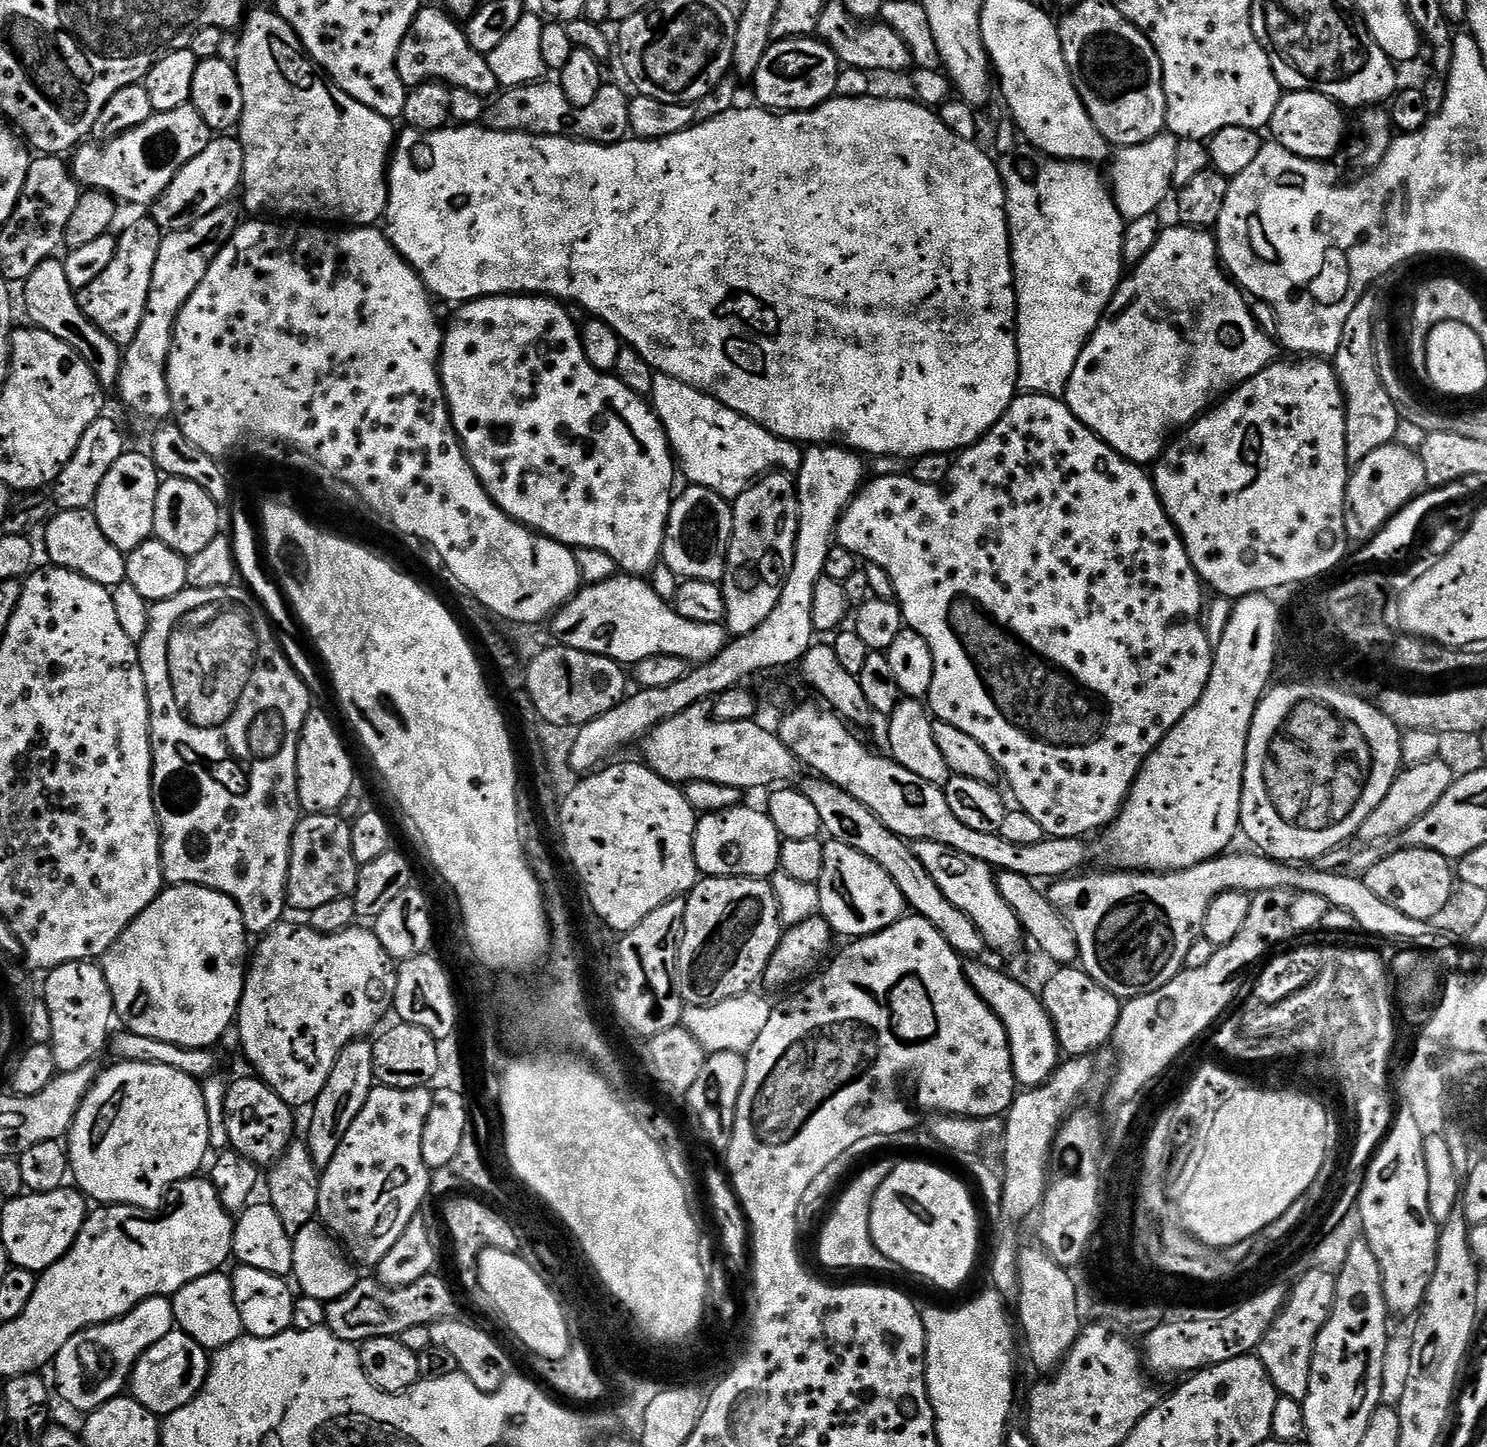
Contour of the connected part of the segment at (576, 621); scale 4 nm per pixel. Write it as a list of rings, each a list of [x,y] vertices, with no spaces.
[[[617,574],[601,584],[581,587],[575,597],[551,617],[551,624],[553,634],[560,639],[557,641],[563,647],[605,656],[621,666],[634,666],[642,662],[642,658],[654,658],[658,654],[682,658],[692,666],[704,664],[708,660],[713,660],[728,645],[730,639],[730,633],[724,624],[690,622],[690,618],[682,618],[682,614],[678,614],[669,601],[654,594],[652,585],[647,579],[627,574]]]

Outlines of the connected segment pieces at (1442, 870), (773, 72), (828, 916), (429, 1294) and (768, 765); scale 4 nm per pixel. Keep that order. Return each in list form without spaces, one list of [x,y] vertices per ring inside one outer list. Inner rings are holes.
[[[1400,848],[1386,854],[1362,878],[1373,894],[1382,902],[1394,906],[1402,914],[1416,920],[1429,921],[1452,898],[1454,891],[1454,864],[1442,854],[1425,848]]]
[[[819,38],[777,40],[766,50],[762,66],[754,77],[755,103],[777,114],[782,112],[806,112],[817,108],[837,95],[836,83],[840,80],[842,65],[830,46]]]
[[[829,839],[824,846],[824,865],[819,882],[820,906],[819,915],[832,928],[837,937],[859,938],[873,936],[875,932],[894,926],[906,915],[906,905],[902,890],[894,886],[894,878],[878,866],[866,854],[842,846],[842,842]]]
[[[437,1274],[422,1277],[417,1284],[405,1288],[388,1288],[375,1278],[360,1278],[348,1294],[326,1304],[326,1326],[338,1338],[354,1345],[365,1340],[394,1336],[399,1338],[410,1326],[431,1325],[453,1315],[456,1300],[452,1288]]]
[[[707,703],[662,722],[645,736],[643,759],[663,780],[683,786],[691,780],[718,782],[722,786],[771,789],[777,782],[788,782],[798,769],[794,753],[781,742],[779,735],[763,728],[756,720],[722,722],[710,715]],[[775,780],[780,780],[776,781]],[[772,784],[772,785],[771,785]]]

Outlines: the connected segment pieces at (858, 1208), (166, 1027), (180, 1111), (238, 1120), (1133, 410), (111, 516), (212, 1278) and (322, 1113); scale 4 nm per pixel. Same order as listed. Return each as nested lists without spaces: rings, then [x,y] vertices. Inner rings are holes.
[[[880,1160],[872,1164],[844,1193],[836,1204],[836,1209],[828,1216],[824,1229],[820,1232],[820,1260],[834,1270],[866,1270],[868,1272],[893,1271],[891,1264],[872,1241],[870,1214],[872,1203],[886,1178],[892,1173],[893,1161]]]
[[[177,884],[165,887],[160,897],[154,902],[150,902],[150,906],[146,906],[146,910],[142,910],[142,914],[138,914],[138,918],[134,918],[134,922],[130,922],[130,926],[122,934],[122,938],[118,938],[118,942],[114,942],[114,946],[102,958],[104,977],[112,991],[112,1006],[119,1023],[121,1020],[124,1023],[121,1025],[127,1031],[142,1034],[146,1038],[158,1038],[162,1042],[170,1042],[183,1048],[215,1049],[217,1047],[215,1044],[227,1034],[228,1027],[231,1024],[233,1027],[240,1010],[240,999],[244,993],[244,978],[250,964],[248,939],[250,939],[250,933],[244,926],[244,916],[240,913],[240,907],[229,896],[204,888],[200,884]]]
[[[113,1063],[113,1068],[97,1077],[66,1137],[70,1176],[75,1187],[89,1201],[100,1206],[128,1204],[131,1208],[159,1210],[166,1197],[184,1180],[191,1180],[208,1156],[212,1124],[208,1121],[208,1104],[204,1101],[201,1081],[182,1074],[170,1066],[157,1064]]]
[[[251,1078],[252,1080],[236,1080],[228,1088],[228,1093],[224,1096],[224,1128],[228,1131],[228,1140],[231,1151],[242,1154],[246,1158],[250,1158],[250,1162],[254,1162],[258,1166],[273,1166],[279,1163],[280,1159],[287,1155],[288,1148],[291,1147],[296,1135],[296,1120],[294,1110],[286,1102],[282,1102],[282,1098],[278,1098],[278,1094],[274,1094],[274,1090],[265,1084],[259,1078]]]
[[[1165,227],[1161,231],[1158,242],[1154,242],[1150,254],[1146,254],[1146,258],[1142,258],[1142,262],[1135,265],[1121,279],[1110,306],[1105,310],[1103,318],[1098,322],[1094,334],[1088,339],[1082,354],[1078,358],[1078,366],[1074,366],[1074,374],[1070,374],[1070,382],[1066,393],[1066,403],[1070,411],[1098,439],[1105,440],[1119,456],[1123,456],[1131,464],[1141,466],[1155,465],[1156,461],[1163,456],[1166,445],[1174,436],[1172,428],[1176,428],[1175,430],[1187,428],[1198,417],[1209,411],[1217,403],[1218,398],[1231,392],[1238,385],[1244,384],[1250,378],[1254,378],[1254,374],[1258,374],[1277,359],[1277,345],[1274,343],[1273,337],[1260,328],[1258,322],[1252,317],[1250,304],[1245,293],[1233,283],[1227,271],[1222,267],[1217,237],[1211,231],[1202,228],[1175,227]]]
[[[125,450],[118,462],[110,466],[110,474],[102,478],[94,511],[98,526],[102,526],[102,534],[106,534],[106,538],[110,538],[110,542],[114,542],[120,552],[133,552],[135,548],[142,546],[142,542],[153,539],[154,498],[158,498],[161,483],[162,474],[156,469],[156,464],[147,451]]]
[[[227,1271],[211,1272],[178,1290],[171,1297],[176,1328],[184,1332],[205,1350],[225,1348],[240,1339],[244,1332],[242,1314],[238,1314],[238,1302],[234,1302],[232,1277]]]
[[[365,1038],[344,1048],[338,1062],[334,1062],[334,1070],[326,1086],[322,1086],[322,1094],[318,1094],[315,1104],[311,1105],[312,1121],[308,1124],[306,1143],[313,1162],[320,1170],[330,1166],[334,1154],[338,1154],[338,1146],[342,1146],[346,1130],[350,1130],[350,1126],[354,1126],[354,1118],[362,1114],[362,1106],[366,1106],[366,1098],[370,1098],[376,1084],[372,1045],[373,1041]]]

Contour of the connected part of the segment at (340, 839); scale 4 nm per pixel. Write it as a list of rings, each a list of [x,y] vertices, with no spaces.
[[[304,814],[296,823],[288,871],[288,903],[310,914],[334,898],[352,896],[358,886],[360,865],[354,858],[352,825],[340,814]]]

